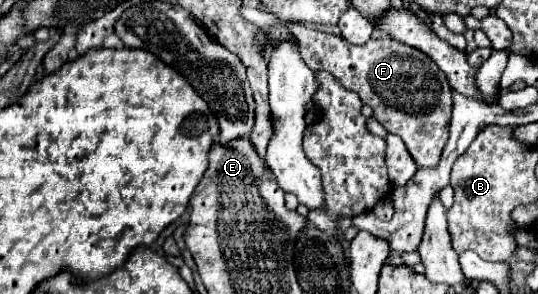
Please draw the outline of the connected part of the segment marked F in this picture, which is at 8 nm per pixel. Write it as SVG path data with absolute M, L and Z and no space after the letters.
M302 24L289 25L299 39L299 53L313 71L331 73L343 87L355 91L363 103L373 109L377 121L387 133L399 135L419 167L435 167L449 139L451 87L439 67L419 49L407 47L391 37L369 39L365 45L351 45L345 39L309 29Z

